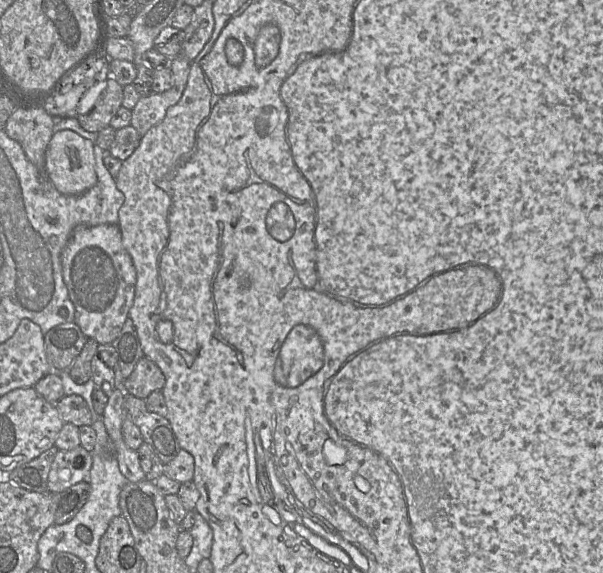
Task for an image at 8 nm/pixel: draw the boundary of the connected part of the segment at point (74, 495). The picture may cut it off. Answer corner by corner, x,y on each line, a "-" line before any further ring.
81,481
63,491
52,493
54,524
69,522
84,506
90,495
90,485

